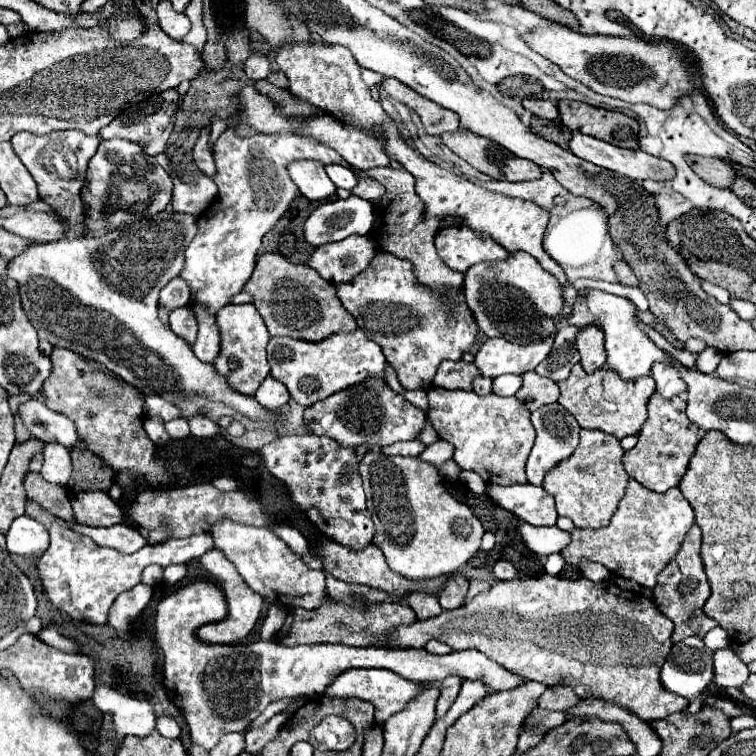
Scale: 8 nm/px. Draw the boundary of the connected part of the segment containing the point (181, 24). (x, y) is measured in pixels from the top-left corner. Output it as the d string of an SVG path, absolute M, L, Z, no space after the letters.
M159 1L157 5L157 17L161 29L171 37L171 39L183 39L185 33L191 29L189 19L183 13L177 13L171 5L171 1Z

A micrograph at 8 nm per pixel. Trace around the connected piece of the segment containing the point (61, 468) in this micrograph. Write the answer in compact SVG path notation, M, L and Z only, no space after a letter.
M47 443L43 449L43 477L51 483L59 483L65 487L65 483L71 477L71 459L69 449L59 443Z

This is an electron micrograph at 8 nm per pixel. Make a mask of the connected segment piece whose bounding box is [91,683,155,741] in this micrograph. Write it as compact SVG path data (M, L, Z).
M99 683L91 701L99 711L113 715L117 741L123 741L127 735L149 735L155 729L155 709L147 699L133 699L111 685Z

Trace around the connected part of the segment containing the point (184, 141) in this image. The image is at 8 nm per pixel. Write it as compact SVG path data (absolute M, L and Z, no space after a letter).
M177 123L173 135L171 135L171 141L165 149L165 155L167 155L167 161L169 161L169 175L173 179L173 211L179 211L179 213L191 213L191 215L201 215L207 205L211 205L211 201L215 199L217 195L217 185L213 183L211 177L203 175L193 157L191 157L191 151L193 151L193 145L189 143L195 143L197 135L189 135L181 123Z

